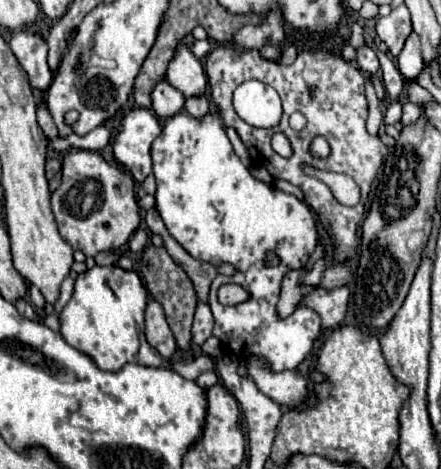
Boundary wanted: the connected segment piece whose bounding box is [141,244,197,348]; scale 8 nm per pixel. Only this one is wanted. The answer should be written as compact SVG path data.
M149 244L143 254L141 278L143 278L145 288L149 290L151 298L155 298L163 306L167 322L173 330L175 340L177 340L177 346L187 348L191 342L191 322L193 322L193 314L195 314L195 306L197 306L197 296L195 296L195 290L193 290L189 276L183 272L183 268L179 264L173 262L173 258L167 254L167 250L163 246L155 248Z

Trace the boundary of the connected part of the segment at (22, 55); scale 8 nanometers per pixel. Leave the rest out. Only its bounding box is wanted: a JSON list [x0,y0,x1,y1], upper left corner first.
[9,30,53,90]

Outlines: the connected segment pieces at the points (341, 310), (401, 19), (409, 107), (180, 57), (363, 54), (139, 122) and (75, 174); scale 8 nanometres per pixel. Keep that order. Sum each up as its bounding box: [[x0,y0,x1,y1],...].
[[301,286,349,328],[377,4,413,58],[401,101,420,126],[167,44,207,98],[357,46,381,74],[113,108,161,182],[51,150,141,256]]

